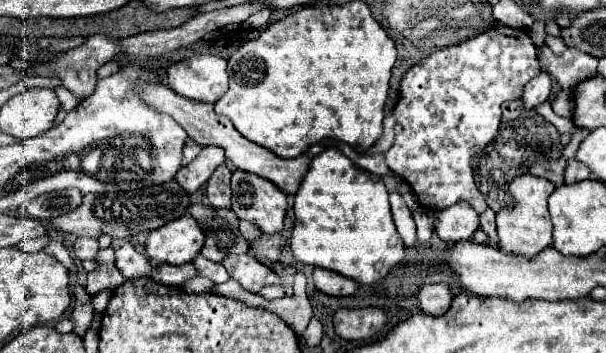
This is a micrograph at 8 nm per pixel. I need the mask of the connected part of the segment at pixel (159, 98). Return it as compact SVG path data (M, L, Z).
M142 85L140 93L144 97L144 101L148 101L150 105L154 105L156 109L160 109L162 113L168 113L176 119L176 123L180 123L184 127L184 131L200 145L218 145L226 151L226 159L230 159L238 169L242 171L250 171L256 173L268 181L274 181L278 185L280 191L284 191L286 195L294 195L304 179L304 175L308 173L310 167L310 157L304 153L300 157L294 159L282 159L272 155L268 149L262 149L260 145L254 145L252 141L244 139L232 125L232 121L224 115L218 115L214 111L212 103L204 103L204 101L194 101L194 99L186 99L178 93L174 93L170 87L166 85Z

